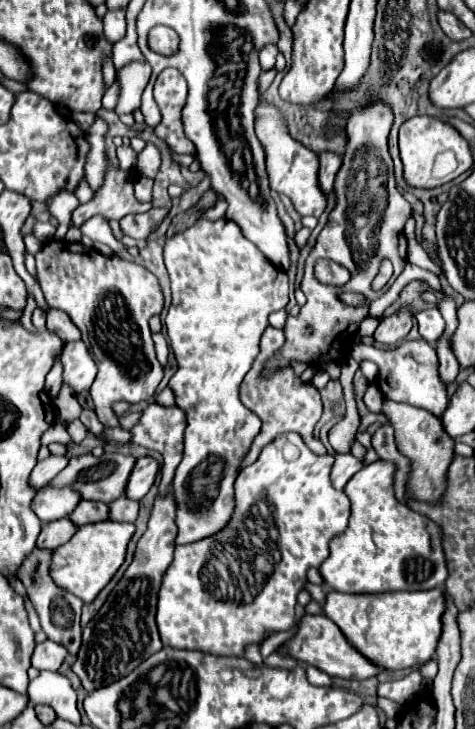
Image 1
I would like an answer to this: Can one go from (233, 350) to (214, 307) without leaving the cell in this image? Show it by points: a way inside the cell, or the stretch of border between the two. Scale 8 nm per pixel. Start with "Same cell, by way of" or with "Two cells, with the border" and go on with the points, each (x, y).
Same cell, by way of (217, 328)

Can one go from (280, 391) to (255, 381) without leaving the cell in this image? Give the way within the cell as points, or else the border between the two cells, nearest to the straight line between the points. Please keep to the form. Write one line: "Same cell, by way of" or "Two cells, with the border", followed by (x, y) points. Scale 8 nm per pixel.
Same cell, by way of (269, 395)

